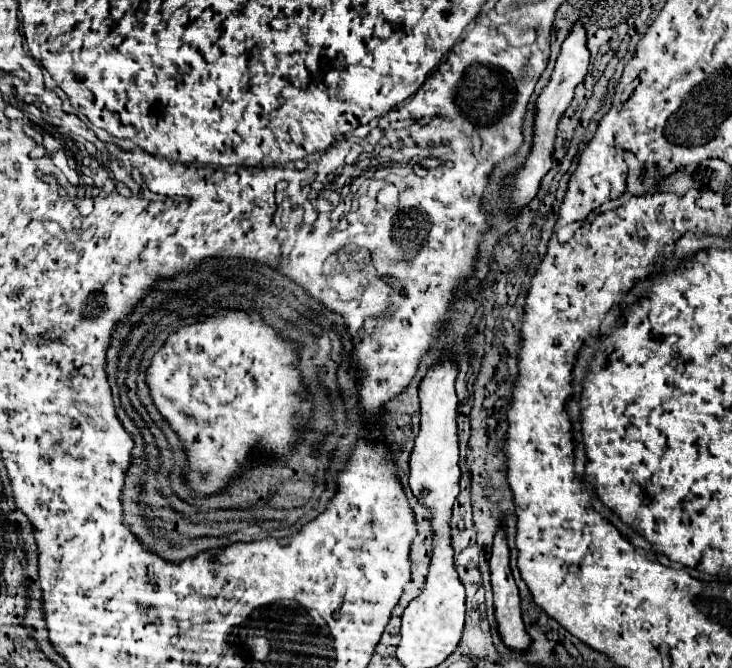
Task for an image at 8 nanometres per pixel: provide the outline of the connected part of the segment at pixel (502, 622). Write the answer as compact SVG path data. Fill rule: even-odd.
M499 525L493 539L491 559L489 559L491 585L495 595L495 613L497 613L499 633L505 645L509 645L515 651L523 651L529 645L529 635L521 619L519 593L509 569L509 555L511 551L507 545L507 531L505 531L505 525Z

